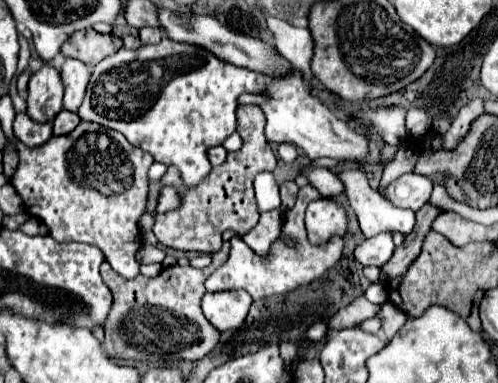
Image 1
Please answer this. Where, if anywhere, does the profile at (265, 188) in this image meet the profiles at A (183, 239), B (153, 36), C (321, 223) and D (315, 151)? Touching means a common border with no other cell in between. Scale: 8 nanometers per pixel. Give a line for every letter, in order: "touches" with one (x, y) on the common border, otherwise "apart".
A: touches (253, 188)
B: apart
C: apart
D: apart

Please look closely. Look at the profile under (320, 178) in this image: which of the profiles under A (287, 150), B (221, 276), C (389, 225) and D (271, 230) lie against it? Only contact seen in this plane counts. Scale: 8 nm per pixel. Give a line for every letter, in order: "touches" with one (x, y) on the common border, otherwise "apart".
A: apart
B: touches (317, 189)
C: touches (342, 182)
D: apart

